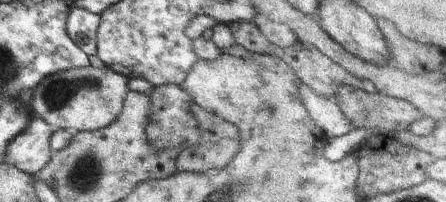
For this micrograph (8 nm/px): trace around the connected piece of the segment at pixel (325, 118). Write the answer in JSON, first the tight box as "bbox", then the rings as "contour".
{"bbox":[299,81,354,137],"contour":[[[302,81],[299,82],[299,93],[312,120],[329,137],[341,137],[354,128],[338,108],[334,97],[317,93]]]}

